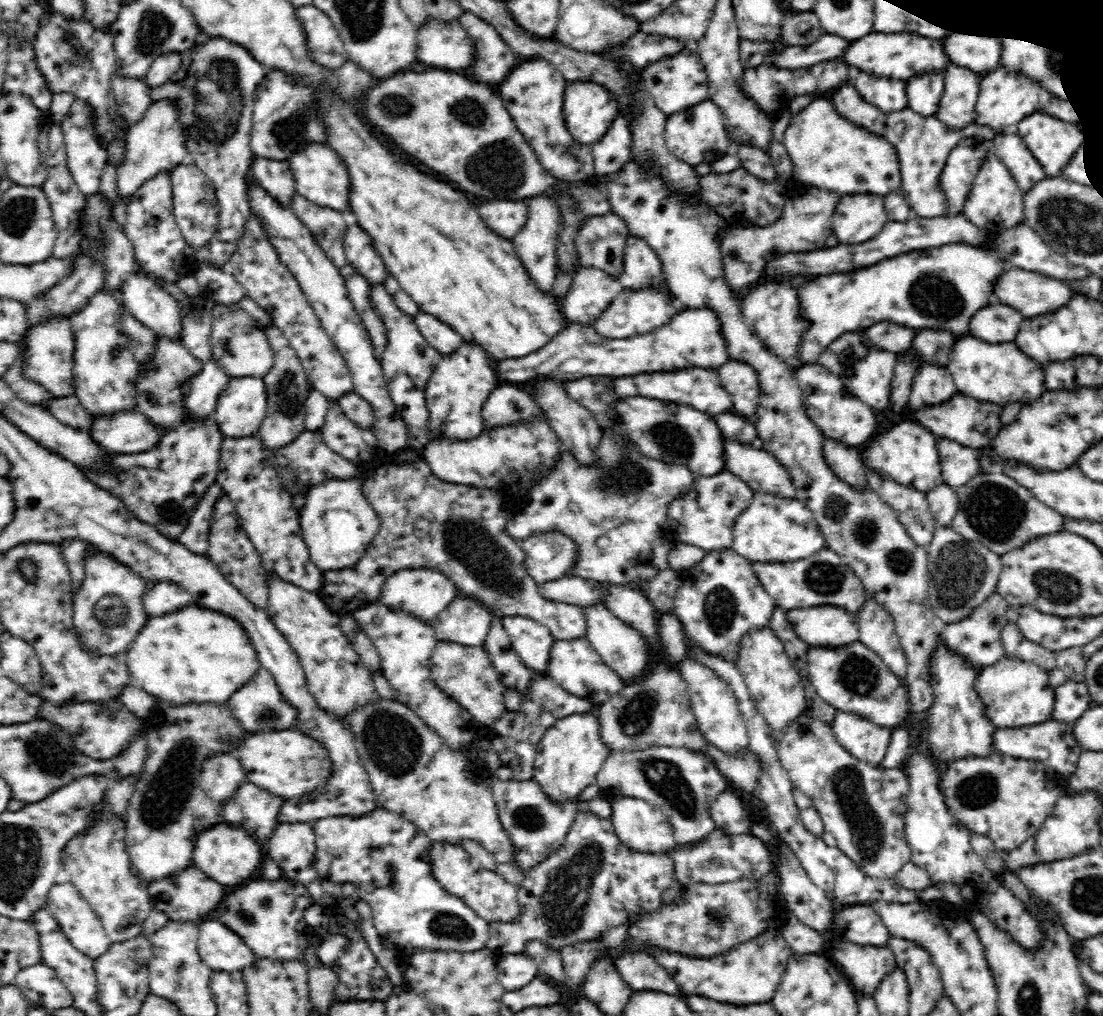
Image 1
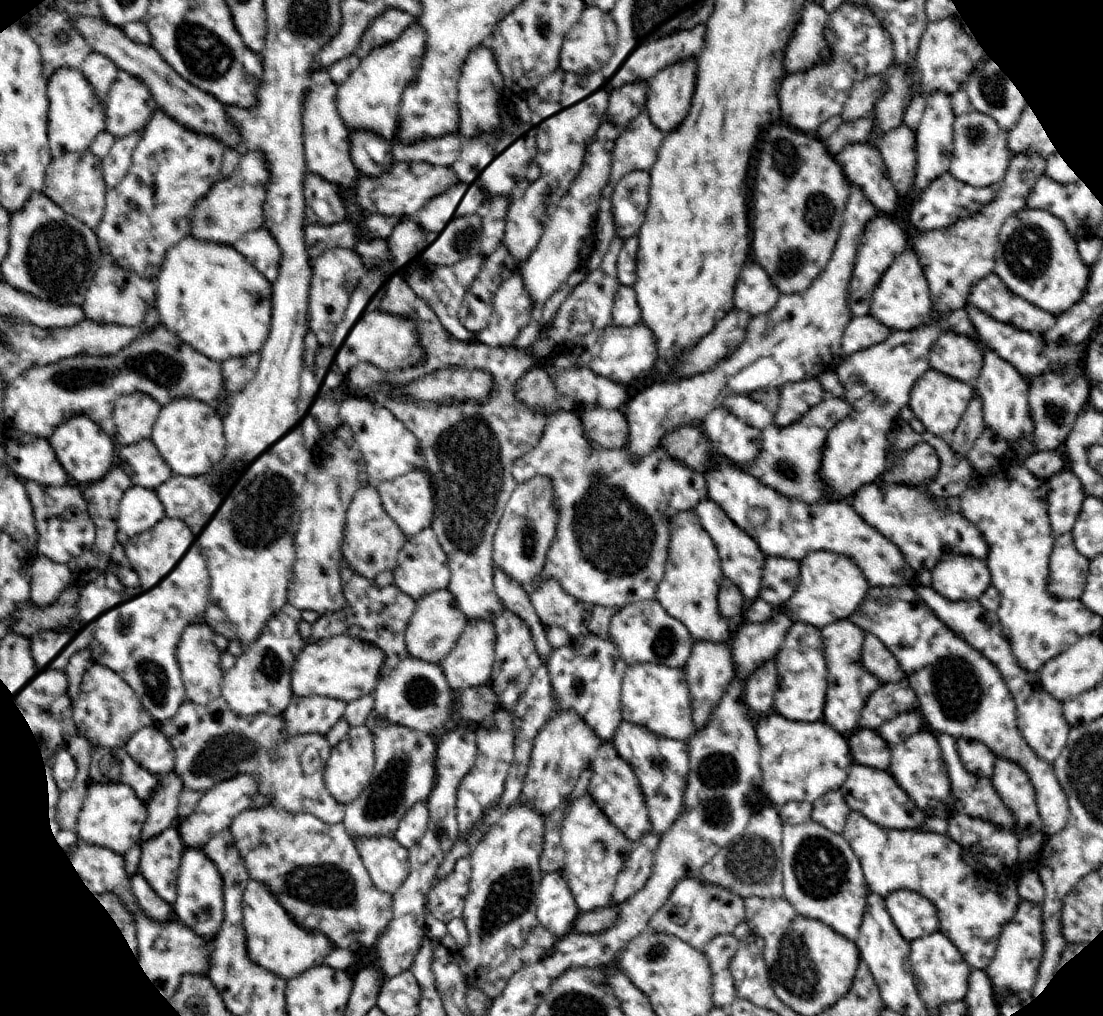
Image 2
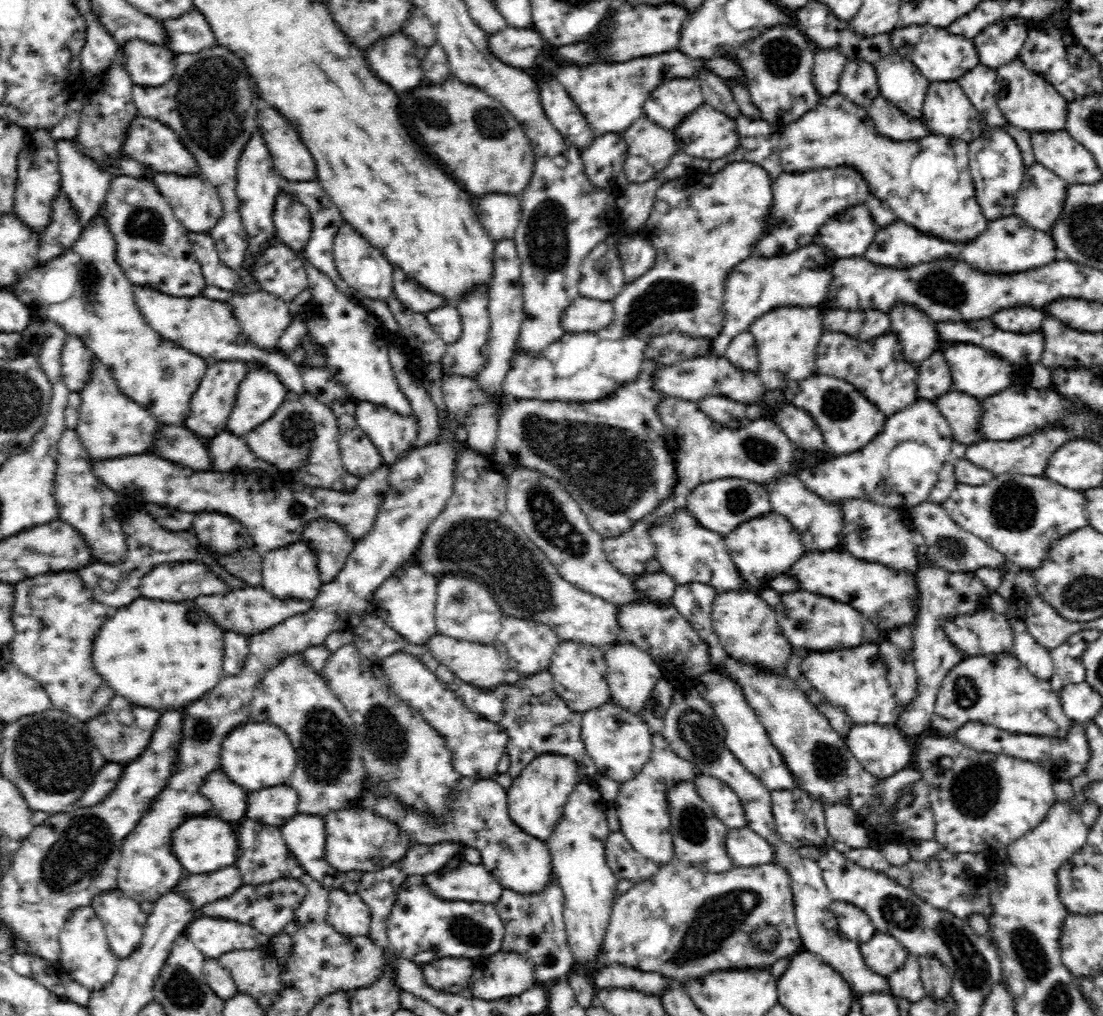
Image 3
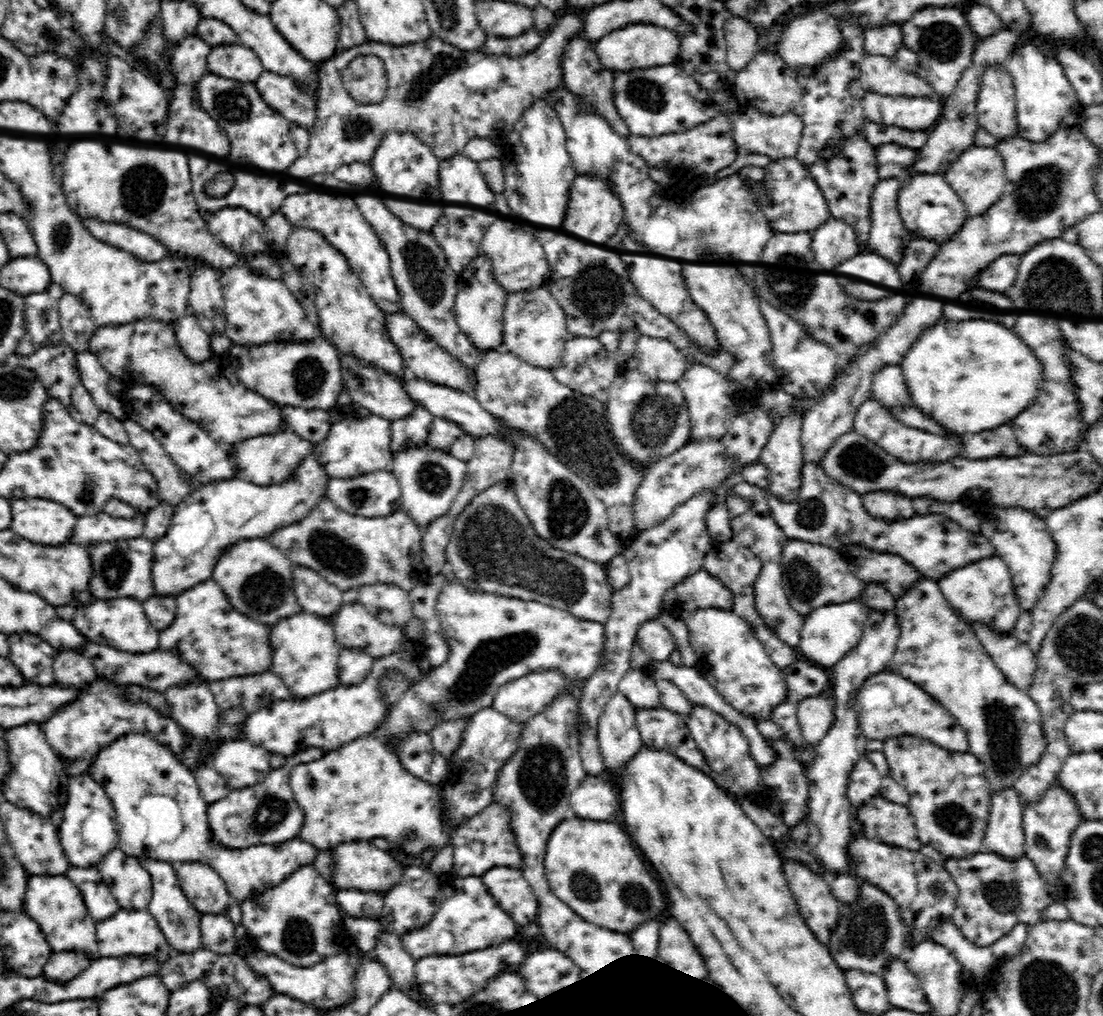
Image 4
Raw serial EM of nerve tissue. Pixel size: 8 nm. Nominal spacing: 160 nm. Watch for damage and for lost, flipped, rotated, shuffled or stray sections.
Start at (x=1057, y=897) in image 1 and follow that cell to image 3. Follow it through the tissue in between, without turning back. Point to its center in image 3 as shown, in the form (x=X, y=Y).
(x=1090, y=884)

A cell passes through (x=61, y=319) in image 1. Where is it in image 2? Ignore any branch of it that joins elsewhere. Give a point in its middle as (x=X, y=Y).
(x=390, y=25)

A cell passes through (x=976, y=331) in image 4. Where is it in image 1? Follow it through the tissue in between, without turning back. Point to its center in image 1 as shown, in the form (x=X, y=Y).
(x=194, y=656)

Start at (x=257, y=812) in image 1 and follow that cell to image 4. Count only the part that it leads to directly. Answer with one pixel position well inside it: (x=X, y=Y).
(x=833, y=241)

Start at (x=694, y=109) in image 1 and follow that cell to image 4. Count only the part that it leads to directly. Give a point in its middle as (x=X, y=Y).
(x=359, y=865)

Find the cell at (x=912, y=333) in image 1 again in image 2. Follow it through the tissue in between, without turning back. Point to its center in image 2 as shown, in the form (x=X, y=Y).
(x=879, y=661)

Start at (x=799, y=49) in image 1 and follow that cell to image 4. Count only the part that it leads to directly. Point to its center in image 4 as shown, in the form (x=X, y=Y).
(x=194, y=1000)

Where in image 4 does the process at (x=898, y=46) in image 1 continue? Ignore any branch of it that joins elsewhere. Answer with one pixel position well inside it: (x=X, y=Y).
(x=135, y=933)

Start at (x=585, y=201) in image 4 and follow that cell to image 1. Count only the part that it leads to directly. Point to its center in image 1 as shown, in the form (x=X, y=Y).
(x=567, y=760)

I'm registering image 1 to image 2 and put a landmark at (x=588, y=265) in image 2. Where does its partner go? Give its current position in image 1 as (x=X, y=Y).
(x=385, y=332)

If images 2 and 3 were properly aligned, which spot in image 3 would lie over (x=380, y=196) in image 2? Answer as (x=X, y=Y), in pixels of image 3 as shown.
(x=193, y=459)

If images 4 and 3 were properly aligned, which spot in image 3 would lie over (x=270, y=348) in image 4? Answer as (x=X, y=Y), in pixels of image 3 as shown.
(x=842, y=644)

